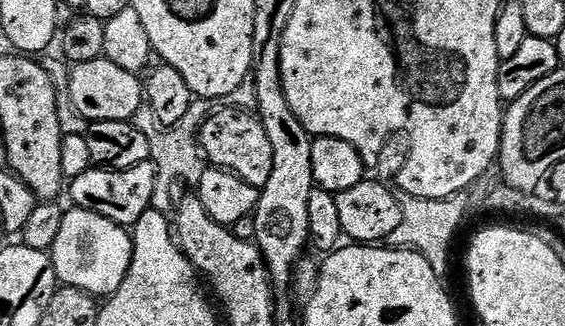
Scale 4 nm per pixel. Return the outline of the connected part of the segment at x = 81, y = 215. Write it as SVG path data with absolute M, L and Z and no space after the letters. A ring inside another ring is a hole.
M74 207L64 214L50 256L62 285L80 288L95 297L109 297L123 284L131 265L132 249L133 238L125 228L100 214Z

